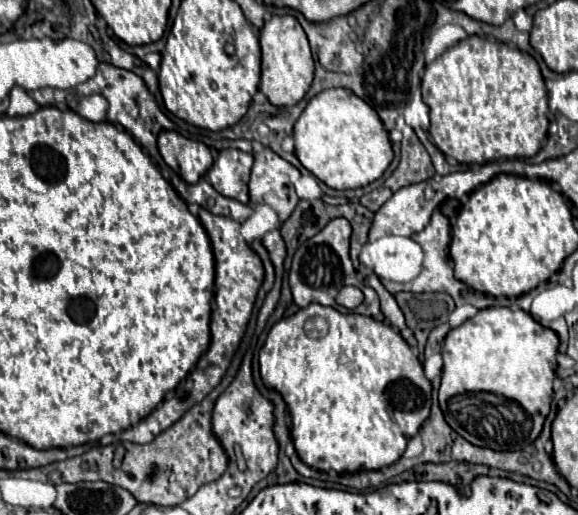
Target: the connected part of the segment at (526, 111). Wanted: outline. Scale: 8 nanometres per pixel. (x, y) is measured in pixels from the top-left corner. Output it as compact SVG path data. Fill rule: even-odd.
M469 35L457 45L449 47L441 57L425 67L421 81L423 101L429 105L433 143L459 163L489 163L495 159L527 159L533 157L547 135L547 87L541 77L537 61L513 45L491 37Z

